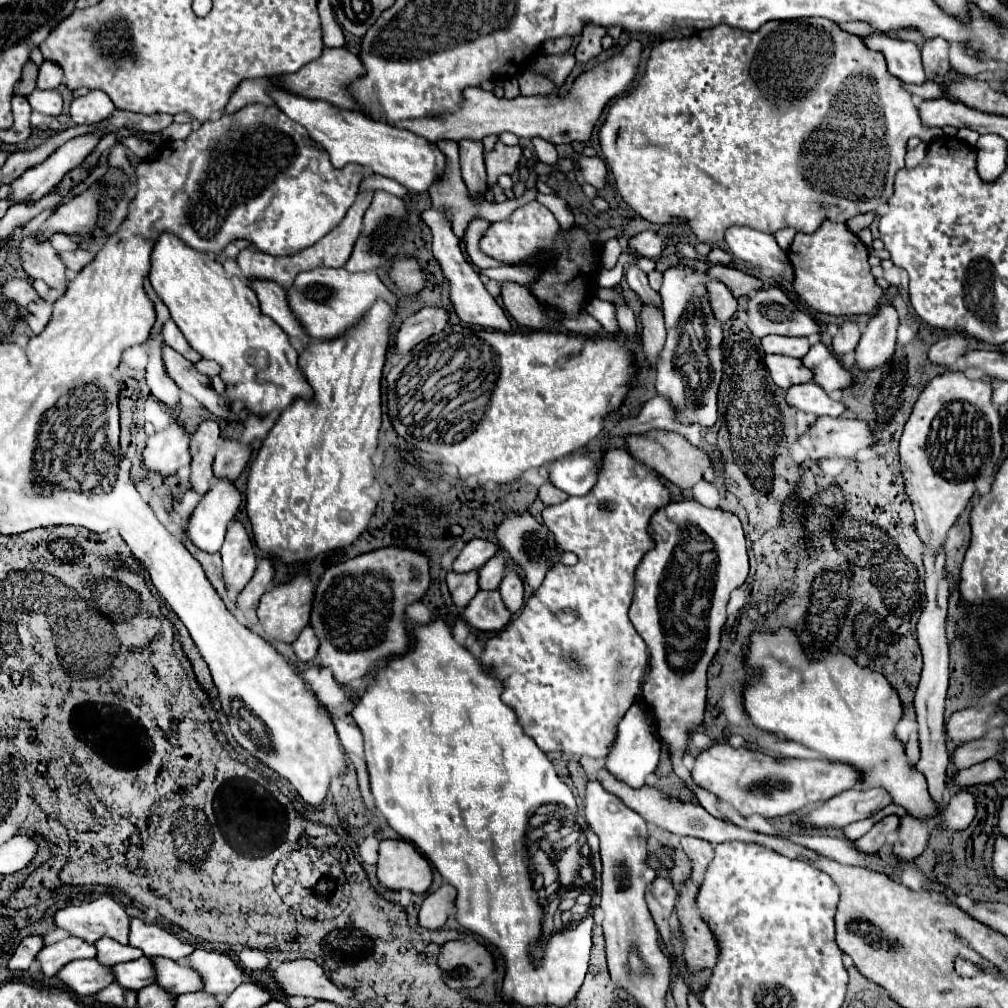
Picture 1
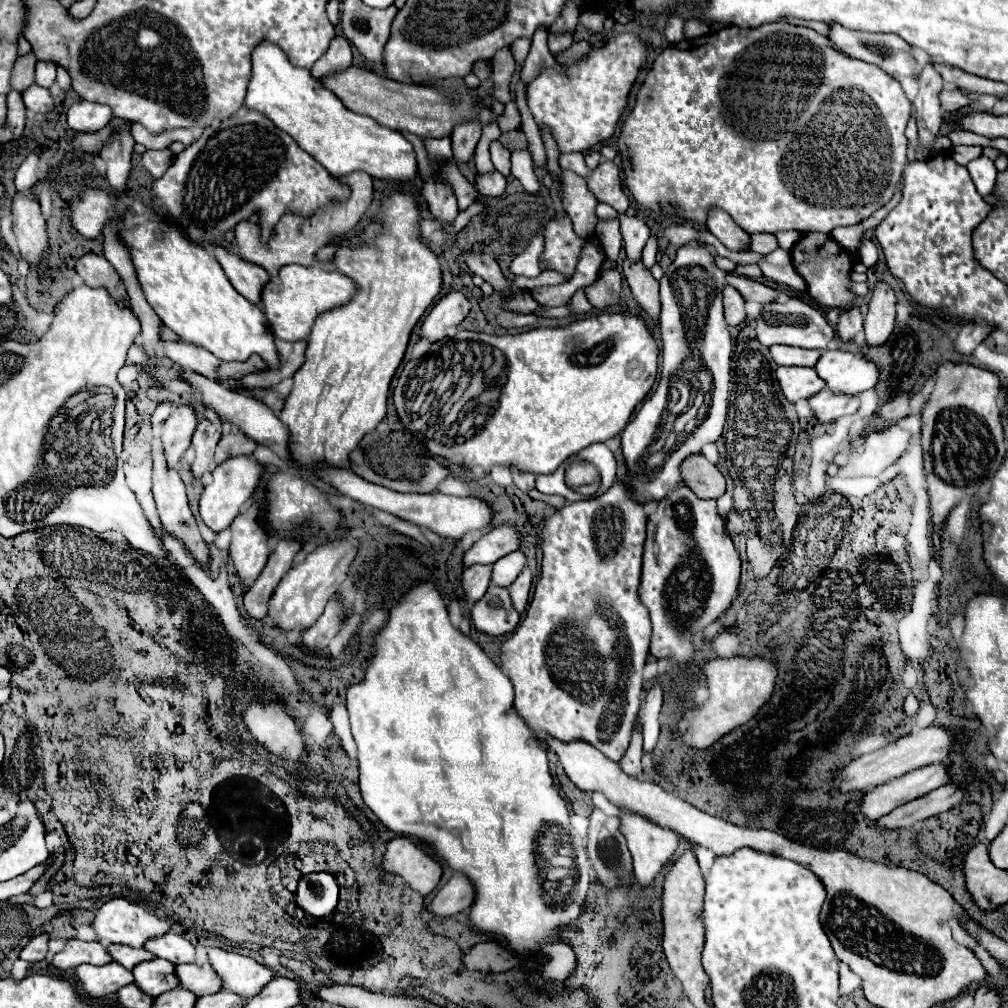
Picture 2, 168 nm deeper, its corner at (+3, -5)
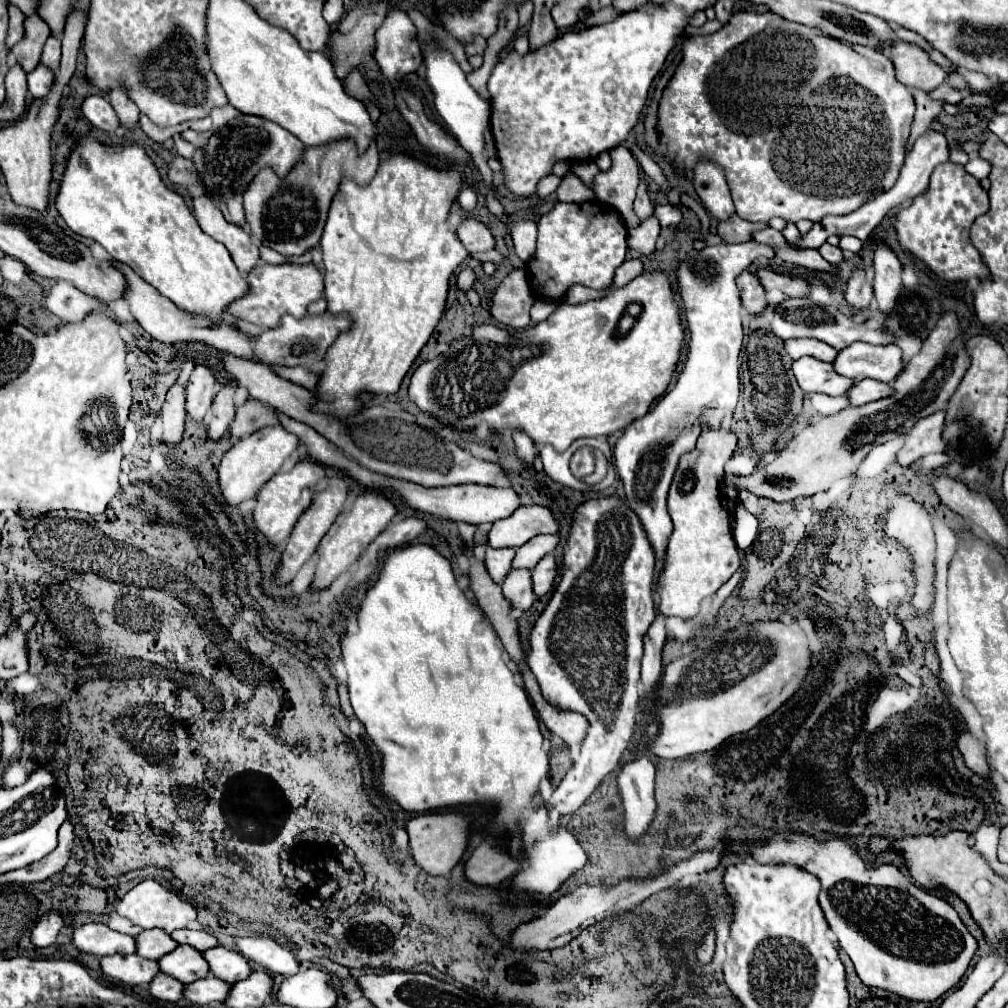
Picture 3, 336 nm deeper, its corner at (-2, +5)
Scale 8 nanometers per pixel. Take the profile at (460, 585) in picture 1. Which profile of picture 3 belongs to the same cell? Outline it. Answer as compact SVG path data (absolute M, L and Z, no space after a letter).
M487 549L483 563L495 583L501 585L505 575L511 571L513 553L515 553L515 549Z

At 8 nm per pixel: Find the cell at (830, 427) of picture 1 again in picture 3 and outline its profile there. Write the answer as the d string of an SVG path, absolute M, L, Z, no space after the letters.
M937 411L913 425L913 429L905 435L903 447L897 451L895 461L903 467L911 465L919 457L927 453L941 453L945 451L945 443L941 441L941 425L943 425L943 411Z

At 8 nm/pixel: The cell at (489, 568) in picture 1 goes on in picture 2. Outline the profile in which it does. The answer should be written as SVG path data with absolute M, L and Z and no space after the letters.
M516 551L516 553L510 553L510 555L502 557L500 561L494 563L492 585L510 587L516 581L516 575L520 575L520 571L524 569L524 565L526 565L524 551Z

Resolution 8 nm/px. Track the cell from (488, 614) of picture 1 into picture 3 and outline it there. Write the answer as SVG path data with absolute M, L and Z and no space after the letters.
M527 569L509 571L505 581L503 581L503 585L501 585L501 589L503 589L503 597L511 603L513 609L527 611L535 601Z

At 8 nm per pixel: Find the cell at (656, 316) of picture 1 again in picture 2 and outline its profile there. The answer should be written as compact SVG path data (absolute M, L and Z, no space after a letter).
M624 259L622 271L624 271L624 277L626 277L638 305L648 313L648 317L652 321L658 321L658 315L660 315L658 281L652 277L650 269L646 269L642 261L640 263L628 263Z

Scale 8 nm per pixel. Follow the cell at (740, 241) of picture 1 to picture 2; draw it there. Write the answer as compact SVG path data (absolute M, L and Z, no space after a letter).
M712 207L708 211L708 219L706 219L706 227L712 235L716 235L728 249L732 251L744 251L748 247L748 241L750 241L750 235L744 233L742 227L738 227L734 223L734 219L718 209L718 207Z

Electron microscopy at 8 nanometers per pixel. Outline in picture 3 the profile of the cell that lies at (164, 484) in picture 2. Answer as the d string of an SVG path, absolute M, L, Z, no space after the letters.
M177 383L167 391L165 403L161 407L161 421L163 421L163 445L177 445L183 437L185 425L185 389Z

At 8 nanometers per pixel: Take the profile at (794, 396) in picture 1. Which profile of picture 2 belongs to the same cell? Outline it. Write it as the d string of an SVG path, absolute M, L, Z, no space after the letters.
M822 389L818 395L810 397L808 403L822 423L834 421L842 415L852 415L860 407L860 399L856 395L840 395L830 389Z

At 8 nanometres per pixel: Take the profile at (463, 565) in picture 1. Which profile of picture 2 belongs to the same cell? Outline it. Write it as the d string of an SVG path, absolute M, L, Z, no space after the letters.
M502 523L496 525L492 531L484 533L474 545L472 549L466 551L464 555L464 565L470 567L474 563L482 563L482 565L492 565L496 563L500 557L518 551L522 545L520 539L520 531L516 525L512 523Z

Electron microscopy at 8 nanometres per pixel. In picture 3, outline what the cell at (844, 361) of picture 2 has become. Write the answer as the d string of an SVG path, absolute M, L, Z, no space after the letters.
M857 341L841 349L833 361L835 373L849 379L877 379L891 383L893 377L903 369L901 349L893 343L889 345L871 345Z

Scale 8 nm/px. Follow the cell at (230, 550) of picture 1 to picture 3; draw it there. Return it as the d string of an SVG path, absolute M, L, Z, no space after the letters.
M299 461L295 467L287 473L273 475L263 489L257 493L257 505L253 509L253 525L257 533L261 533L271 547L277 547L287 541L293 525L297 523L299 515L309 507L311 503L311 491L313 487L325 477L325 467L313 463L313 461Z

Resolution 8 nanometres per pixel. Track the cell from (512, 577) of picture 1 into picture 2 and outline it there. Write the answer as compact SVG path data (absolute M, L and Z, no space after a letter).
M526 567L518 579L508 587L510 591L510 597L512 597L512 603L516 607L518 613L522 613L528 605L528 595L530 595L530 585L532 585L532 571Z

